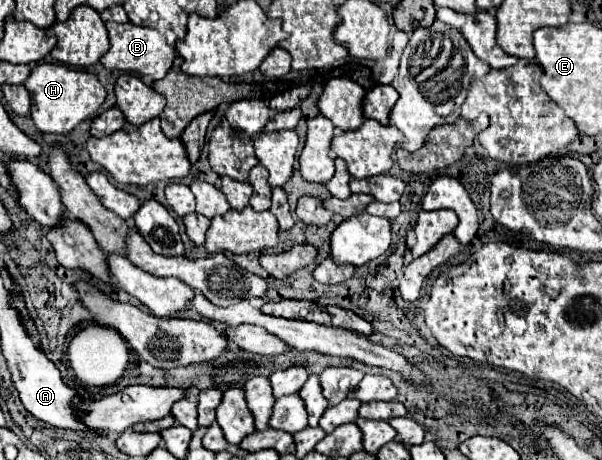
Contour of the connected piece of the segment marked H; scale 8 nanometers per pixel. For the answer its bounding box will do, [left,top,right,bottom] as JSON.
[24,63,106,133]

